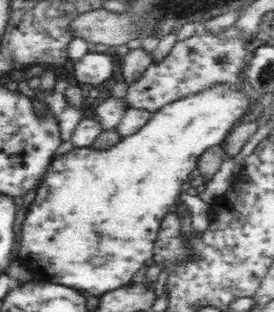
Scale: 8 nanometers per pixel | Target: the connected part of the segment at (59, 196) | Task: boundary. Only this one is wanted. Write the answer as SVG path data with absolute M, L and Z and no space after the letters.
M217 85L202 93L193 93L152 112L149 121L137 133L121 139L109 149L74 148L56 157L22 222L17 257L31 269L34 280L67 285L94 296L127 286L141 265L152 257L163 218L170 212L171 205L179 202L177 195L189 180L189 173L196 168L198 159L207 149L223 145L232 127L250 111L251 101L242 90Z

